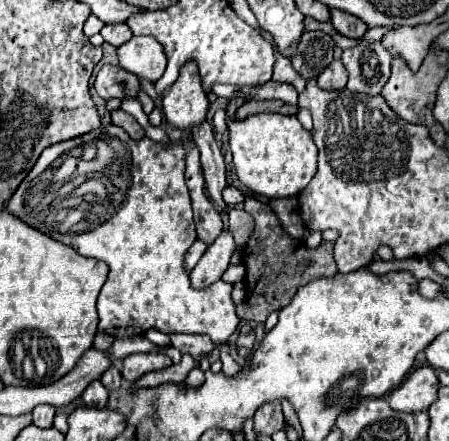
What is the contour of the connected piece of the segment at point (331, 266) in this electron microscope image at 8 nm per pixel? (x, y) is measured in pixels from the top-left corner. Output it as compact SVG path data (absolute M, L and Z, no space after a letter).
M248 197L244 201L244 209L254 217L256 227L242 249L242 265L246 267L246 297L240 305L236 305L236 313L244 321L264 323L272 311L280 311L292 299L300 285L338 273L334 261L334 243L322 241L318 249L308 249L304 241L290 237L282 229L280 219L268 205Z

